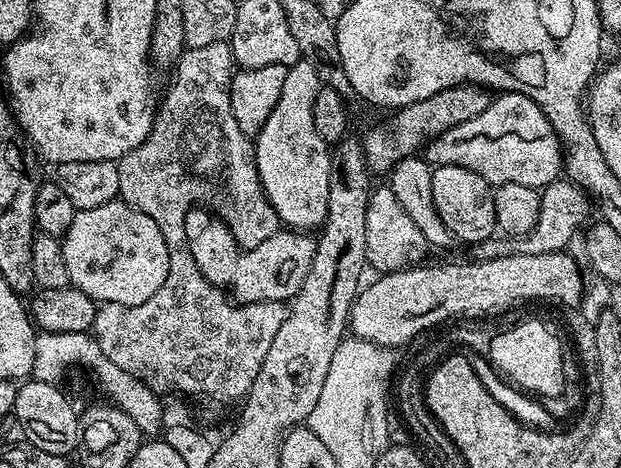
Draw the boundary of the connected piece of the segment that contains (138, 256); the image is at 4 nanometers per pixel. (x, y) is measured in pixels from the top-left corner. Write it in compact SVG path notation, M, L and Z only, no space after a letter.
M123 200L107 202L89 210L77 210L70 228L64 233L62 245L69 283L77 290L86 292L100 304L106 302L117 302L127 306L142 304L150 300L150 296L154 296L158 288L162 288L168 275L168 249L162 232L158 232L158 224L154 224L150 216L135 210Z

